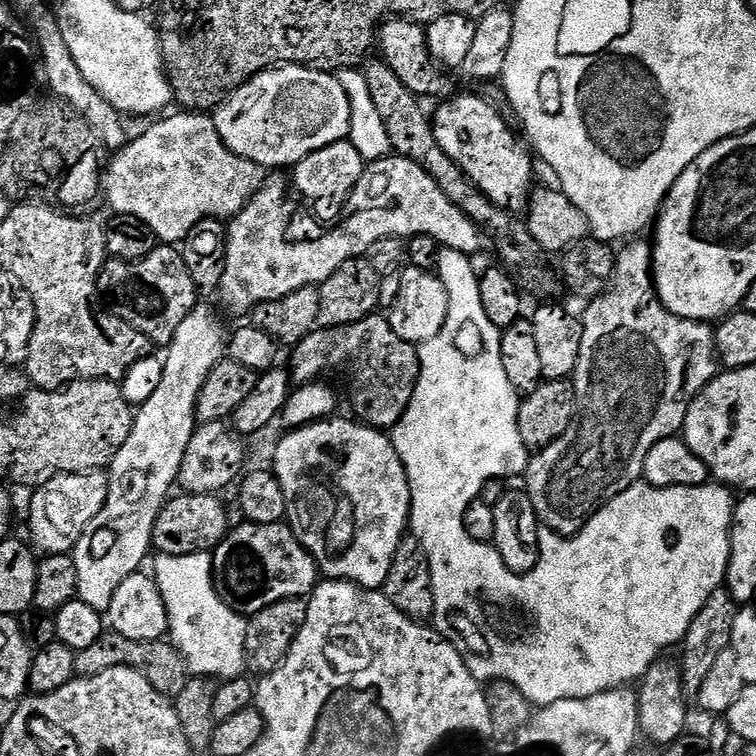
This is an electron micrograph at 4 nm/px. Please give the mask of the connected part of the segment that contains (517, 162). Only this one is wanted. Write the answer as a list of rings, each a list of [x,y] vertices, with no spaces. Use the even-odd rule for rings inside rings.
[[[453,95],[439,105],[440,109],[431,117],[434,138],[468,176],[486,198],[512,214],[527,209],[532,184],[532,160],[534,156],[522,143],[521,137],[512,133],[512,128],[499,116],[497,105],[488,103],[483,95]]]

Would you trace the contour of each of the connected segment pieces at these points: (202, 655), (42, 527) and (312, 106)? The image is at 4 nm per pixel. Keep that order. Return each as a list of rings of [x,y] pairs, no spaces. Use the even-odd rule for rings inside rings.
[[[209,553],[185,556],[157,555],[154,579],[168,611],[171,643],[184,655],[192,676],[206,676],[217,682],[243,677],[246,672],[248,620],[220,597],[212,575]]]
[[[104,470],[94,472],[68,472],[65,476],[55,476],[50,482],[35,489],[29,496],[30,506],[28,508],[28,530],[31,545],[43,555],[69,555],[75,548],[80,536],[92,519],[100,514],[100,510],[106,504],[108,496],[108,473]]]
[[[302,64],[273,66],[267,72],[259,72],[251,80],[246,80],[241,88],[231,93],[228,99],[215,109],[214,119],[222,142],[226,142],[226,146],[234,150],[234,154],[265,170],[288,170],[302,162],[302,158],[334,142],[348,139],[350,98],[346,98],[346,90],[342,90],[339,75],[331,71]]]

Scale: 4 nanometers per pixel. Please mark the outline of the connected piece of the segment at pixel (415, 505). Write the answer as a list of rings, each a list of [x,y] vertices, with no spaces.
[[[446,318],[440,333],[427,340],[425,344],[419,345],[420,377],[416,383],[410,406],[406,410],[406,414],[402,414],[402,418],[396,423],[394,435],[391,437],[392,445],[396,447],[397,454],[402,458],[404,469],[410,478],[414,478],[411,479],[410,528],[415,539],[420,541],[424,553],[428,556],[428,568],[432,571],[432,593],[436,599],[434,620],[437,622],[435,621],[435,623],[437,625],[448,623],[449,630],[447,629],[447,631],[454,637],[455,643],[464,655],[464,664],[476,675],[477,680],[481,682],[498,680],[510,682],[514,686],[518,686],[518,690],[522,690],[524,697],[536,706],[553,704],[559,700],[586,698],[594,694],[609,692],[615,688],[635,685],[643,679],[651,665],[663,655],[662,650],[683,641],[688,635],[694,618],[704,609],[713,593],[719,591],[719,588],[725,583],[729,558],[732,554],[734,499],[732,500],[731,494],[733,495],[733,493],[727,487],[716,482],[702,484],[698,488],[653,488],[647,482],[637,482],[622,494],[614,497],[608,504],[603,505],[599,514],[593,516],[592,521],[583,530],[576,533],[574,538],[555,534],[541,535],[540,560],[532,572],[527,575],[509,572],[495,547],[491,543],[475,541],[472,533],[464,525],[467,508],[481,495],[479,492],[491,480],[500,480],[503,476],[523,477],[528,471],[530,449],[520,433],[522,396],[516,391],[510,378],[506,378],[506,366],[502,366],[501,335],[501,329],[496,328],[494,322],[490,322],[490,318],[484,320],[450,320],[450,318]]]

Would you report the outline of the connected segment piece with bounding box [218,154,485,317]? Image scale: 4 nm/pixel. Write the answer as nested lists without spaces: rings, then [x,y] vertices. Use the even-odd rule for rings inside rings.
[[[389,154],[382,160],[371,161],[365,167],[362,178],[358,182],[358,186],[354,186],[354,190],[348,195],[348,199],[344,201],[342,211],[339,213],[338,219],[335,221],[336,228],[332,228],[329,232],[324,232],[321,236],[316,236],[316,232],[312,228],[295,228],[292,225],[292,216],[288,213],[288,188],[290,192],[290,184],[287,179],[284,180],[280,174],[272,174],[265,179],[264,184],[256,191],[254,198],[250,198],[250,202],[237,216],[231,217],[227,221],[226,227],[228,230],[228,241],[226,242],[226,254],[224,255],[224,269],[222,270],[222,282],[220,283],[220,291],[218,293],[218,299],[224,303],[222,305],[223,311],[233,312],[236,316],[247,317],[251,313],[253,308],[257,308],[262,302],[270,302],[271,300],[277,300],[278,298],[286,298],[286,294],[294,294],[294,290],[302,290],[303,288],[311,288],[313,286],[319,286],[326,282],[326,278],[330,278],[330,274],[334,274],[334,270],[338,270],[338,266],[342,266],[346,262],[363,257],[370,250],[370,246],[374,246],[374,242],[378,242],[382,238],[390,238],[391,236],[397,238],[411,238],[413,236],[429,236],[434,238],[441,246],[445,248],[453,248],[458,252],[465,254],[473,254],[472,252],[480,252],[484,248],[484,236],[485,233],[482,228],[471,220],[467,214],[463,213],[458,206],[450,202],[449,198],[439,189],[438,183],[434,182],[434,178],[426,174],[425,170],[422,170],[421,166],[418,166],[414,161],[408,160],[404,156],[397,154]]]

